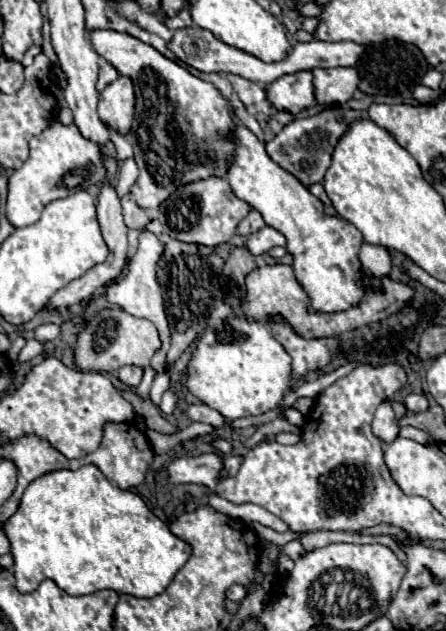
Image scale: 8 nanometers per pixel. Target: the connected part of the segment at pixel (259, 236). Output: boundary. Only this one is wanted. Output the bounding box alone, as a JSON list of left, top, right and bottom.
[246,225,286,255]

